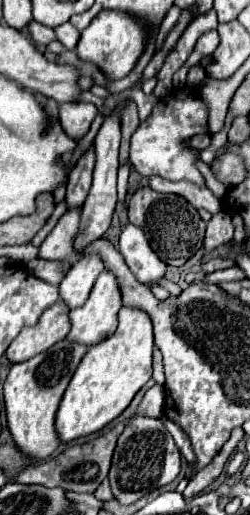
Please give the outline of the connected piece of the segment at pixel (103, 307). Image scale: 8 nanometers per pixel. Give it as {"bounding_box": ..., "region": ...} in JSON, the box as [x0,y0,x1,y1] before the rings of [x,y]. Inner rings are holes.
{"bounding_box":[66,271,122,347],"region":[[[102,271],[92,287],[88,301],[82,307],[70,311],[72,329],[66,339],[86,347],[92,347],[104,341],[116,331],[116,325],[118,325],[116,315],[120,307],[122,307],[122,301],[120,301],[116,279],[110,271],[108,273]]]}

